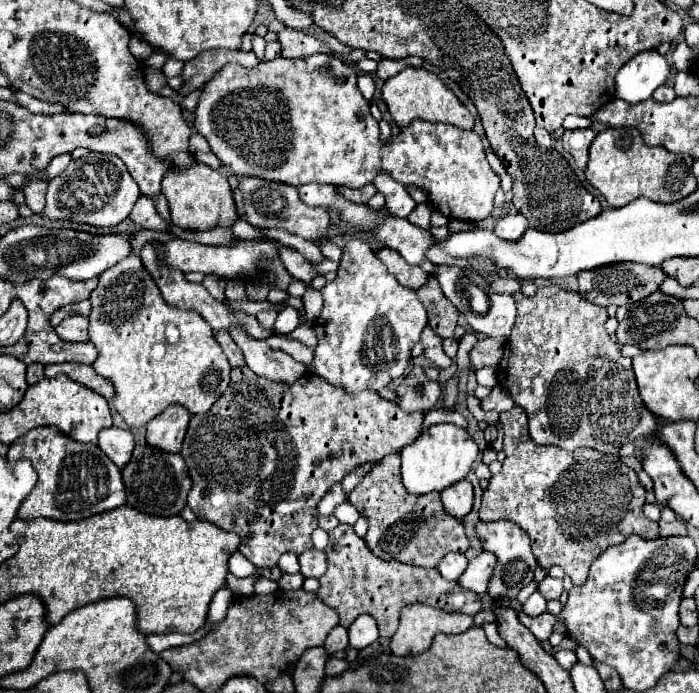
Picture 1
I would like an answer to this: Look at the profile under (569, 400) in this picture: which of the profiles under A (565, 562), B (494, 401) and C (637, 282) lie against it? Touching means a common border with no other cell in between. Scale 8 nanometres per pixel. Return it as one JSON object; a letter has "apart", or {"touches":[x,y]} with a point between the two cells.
{"A":{"touches":[557,445]},"B":{"touches":[508,393]},"C":{"touches":[590,301]}}

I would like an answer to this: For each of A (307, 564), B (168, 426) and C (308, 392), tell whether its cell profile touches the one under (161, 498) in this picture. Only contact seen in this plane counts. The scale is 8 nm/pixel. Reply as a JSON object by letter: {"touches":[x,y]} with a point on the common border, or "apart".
{"A":"apart","B":{"touches":[161,449]},"C":{"touches":[188,475]}}

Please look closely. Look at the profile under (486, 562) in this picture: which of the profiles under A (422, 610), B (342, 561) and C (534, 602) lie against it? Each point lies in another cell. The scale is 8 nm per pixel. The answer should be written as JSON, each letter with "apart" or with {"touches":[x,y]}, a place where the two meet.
{"A":"apart","B":{"touches":[468,589]},"C":"apart"}

